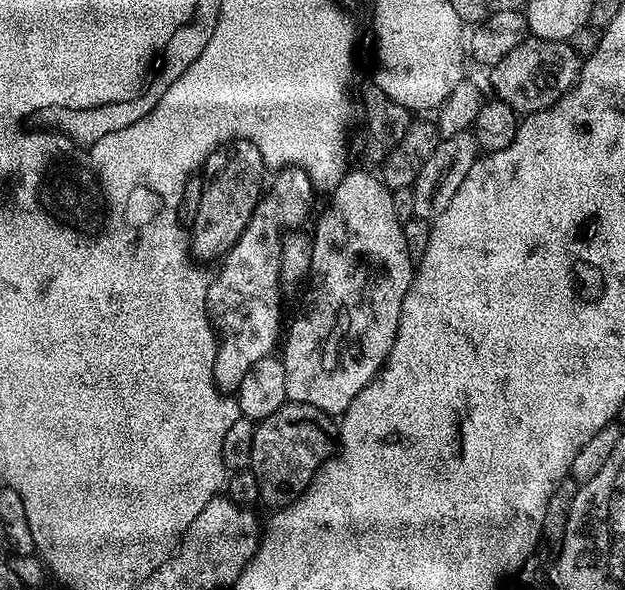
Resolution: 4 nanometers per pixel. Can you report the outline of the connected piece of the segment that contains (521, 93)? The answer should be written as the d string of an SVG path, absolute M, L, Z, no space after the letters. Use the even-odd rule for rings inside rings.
M526 38L502 62L491 65L495 99L506 102L517 114L531 114L549 108L572 89L580 77L581 56L563 40Z

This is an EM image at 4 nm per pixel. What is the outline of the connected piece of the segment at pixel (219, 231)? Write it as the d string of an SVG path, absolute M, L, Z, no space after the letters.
M233 138L225 143L219 144L219 146L205 158L202 165L202 175L204 177L202 202L198 202L196 216L190 221L192 256L195 257L197 261L219 261L231 250L234 246L234 242L238 242L242 230L246 230L246 226L254 214L256 205L260 202L262 189L266 184L264 171L266 171L266 165L262 154L258 150L258 146L250 138Z

